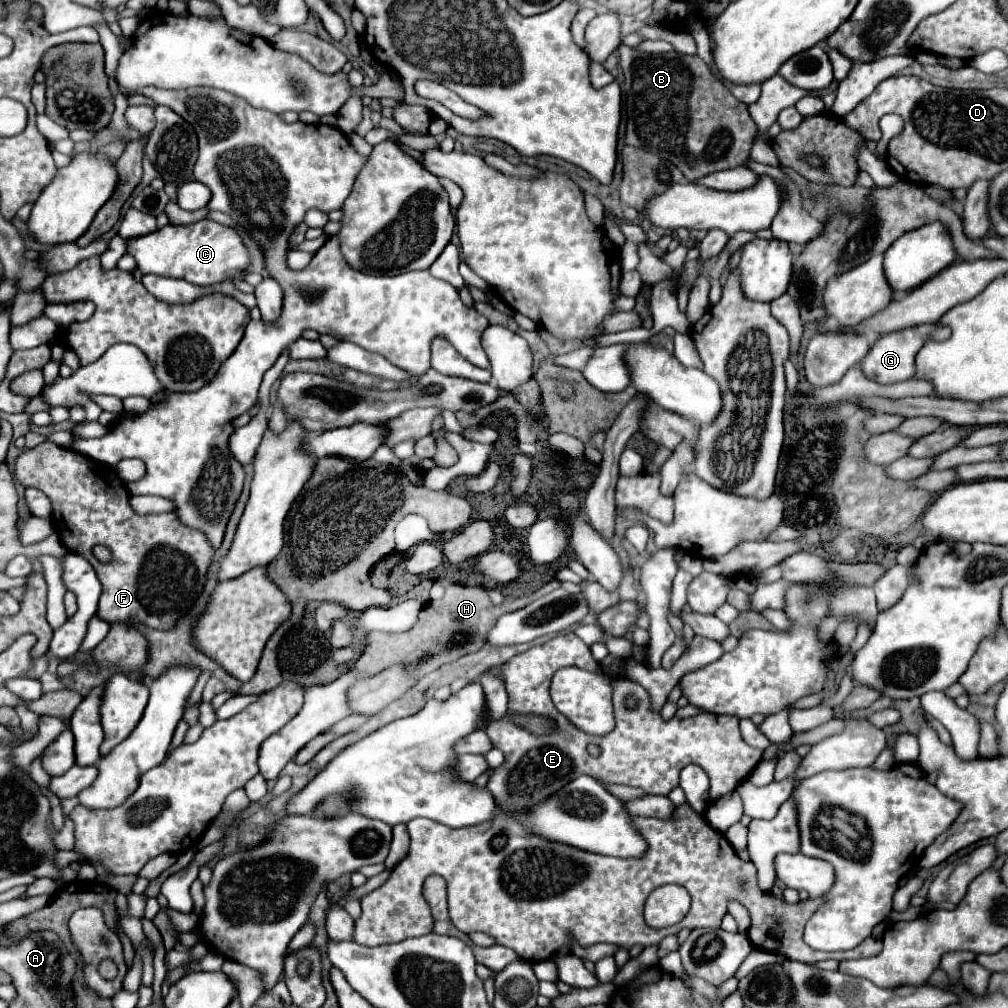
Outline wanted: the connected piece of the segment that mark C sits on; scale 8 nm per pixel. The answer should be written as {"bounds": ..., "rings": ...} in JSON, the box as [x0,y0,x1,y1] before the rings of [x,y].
{"bounds":[127,219,249,287],"rings":[[[203,219],[193,225],[165,225],[153,233],[127,239],[127,253],[135,257],[141,273],[153,273],[205,287],[237,277],[249,265],[249,253],[233,227]]]}

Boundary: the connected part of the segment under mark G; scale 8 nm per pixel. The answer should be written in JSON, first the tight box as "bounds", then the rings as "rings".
{"bounds":[859,323,949,383],"rings":[[[931,323],[931,325],[917,325],[917,327],[903,329],[903,331],[887,333],[887,335],[883,335],[875,341],[875,345],[869,349],[869,353],[859,363],[859,367],[863,369],[863,373],[867,377],[871,377],[871,381],[877,381],[877,383],[907,381],[915,373],[915,355],[929,337],[933,337],[937,341],[943,341],[943,339],[949,337],[949,329],[947,327],[937,327],[935,323]]]}

